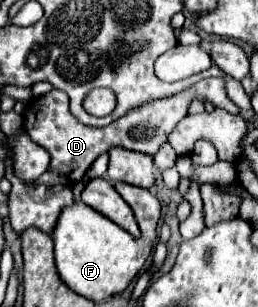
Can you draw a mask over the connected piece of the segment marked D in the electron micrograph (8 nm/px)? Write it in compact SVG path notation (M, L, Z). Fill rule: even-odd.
M207 77L203 81L199 81L197 85L193 85L191 89L177 93L175 97L163 99L163 101L153 101L151 105L141 105L139 109L133 109L131 113L127 113L125 117L121 117L119 121L107 125L107 127L87 127L81 125L69 111L69 97L63 91L51 91L43 97L33 97L27 103L27 111L23 115L23 127L27 131L27 135L41 147L45 147L51 155L48 170L38 179L37 184L45 184L47 186L67 185L69 187L79 183L87 169L91 167L91 163L105 151L109 151L111 147L123 147L129 151L139 151L145 155L155 155L159 151L159 145L163 145L167 141L167 135L173 131L173 127L187 115L187 107L191 103L191 99L197 97L201 101L211 101L215 107L221 107L229 113L239 113L239 107L227 97L225 91L225 83L223 77Z

